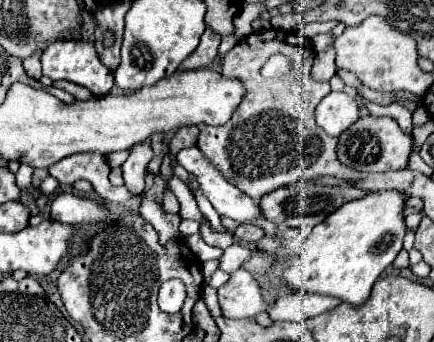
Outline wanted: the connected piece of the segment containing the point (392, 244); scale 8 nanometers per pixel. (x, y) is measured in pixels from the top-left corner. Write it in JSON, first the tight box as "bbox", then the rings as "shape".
{"bbox":[281,191,405,307],"shape":[[[381,191],[381,193],[367,193],[359,201],[349,201],[347,205],[339,207],[335,213],[327,217],[327,221],[321,221],[319,225],[313,227],[309,237],[303,241],[301,249],[287,259],[287,267],[281,269],[281,279],[283,285],[291,291],[305,291],[305,293],[317,293],[317,295],[327,295],[335,297],[341,303],[349,303],[353,307],[361,307],[367,303],[369,293],[377,277],[393,263],[397,253],[403,247],[403,237],[405,237],[405,223],[403,223],[403,209],[405,197],[395,191]]]}

